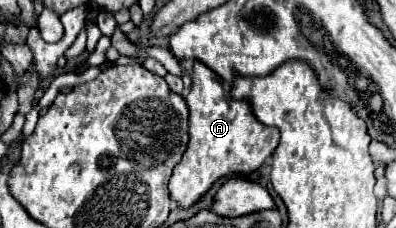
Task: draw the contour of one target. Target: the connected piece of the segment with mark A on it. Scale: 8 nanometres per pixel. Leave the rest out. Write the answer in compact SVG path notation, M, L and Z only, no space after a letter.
M193 62L191 76L191 92L185 96L189 106L189 144L169 180L169 194L179 208L193 206L227 174L249 174L261 168L279 144L279 130L261 124L247 102L233 100L229 82L211 76L209 68L201 62Z

